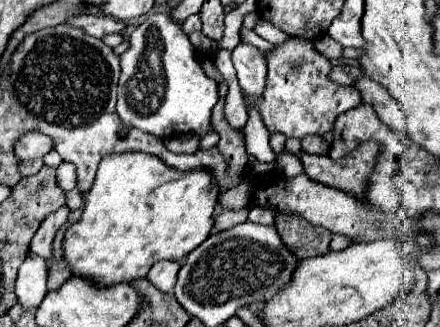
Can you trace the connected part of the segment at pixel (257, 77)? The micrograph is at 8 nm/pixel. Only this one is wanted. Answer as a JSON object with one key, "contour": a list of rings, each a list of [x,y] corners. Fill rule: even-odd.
{"contour":[[[239,43],[233,49],[233,65],[237,71],[243,97],[247,101],[257,103],[263,97],[265,75],[267,75],[267,63],[263,53],[253,45]]]}

